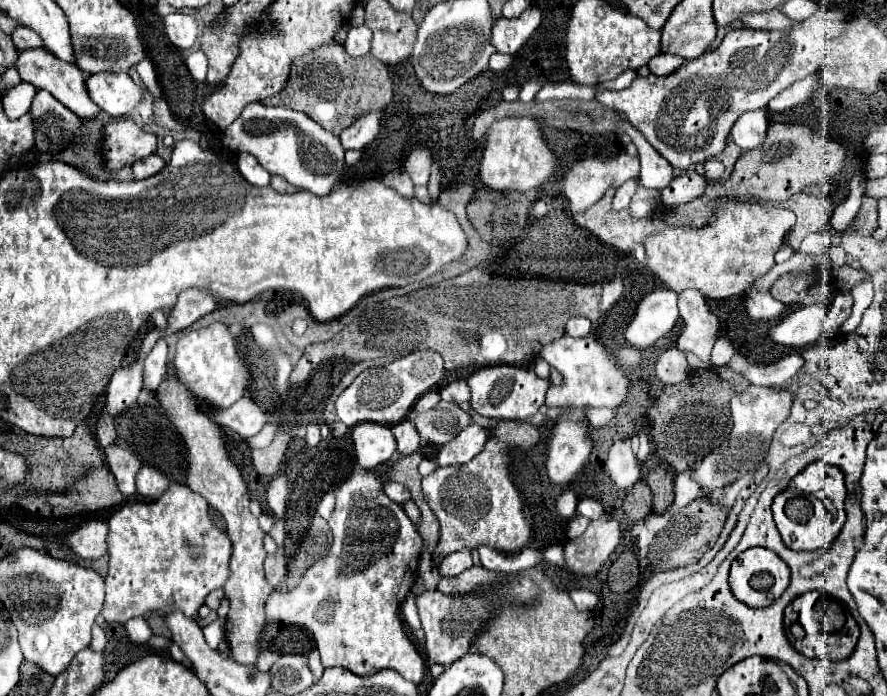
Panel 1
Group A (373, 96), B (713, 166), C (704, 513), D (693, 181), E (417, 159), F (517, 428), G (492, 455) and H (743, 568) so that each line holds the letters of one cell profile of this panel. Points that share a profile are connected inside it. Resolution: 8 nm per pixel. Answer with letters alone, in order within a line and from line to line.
A
B
C
D
E
F G
H

